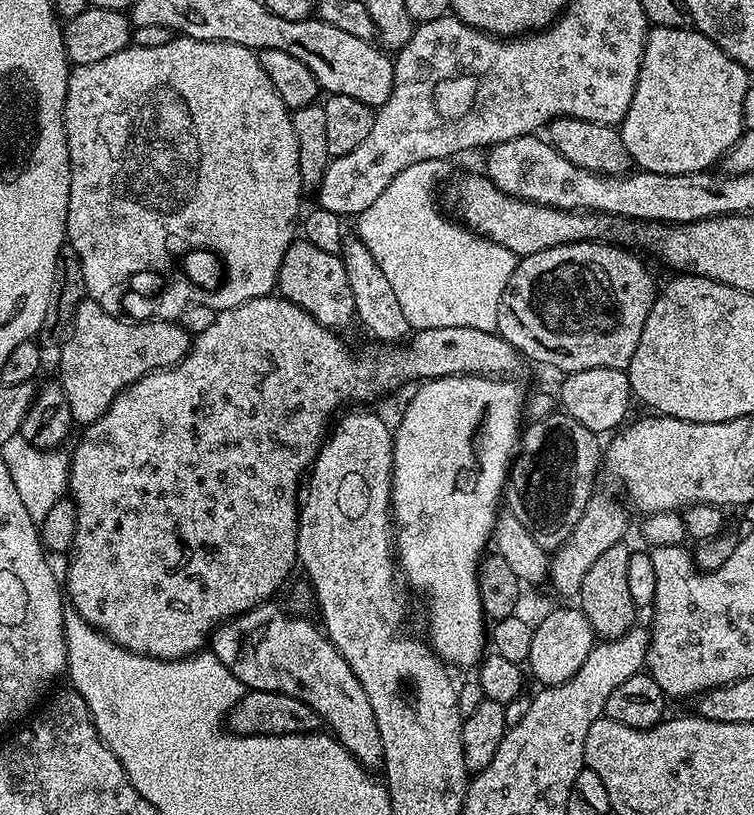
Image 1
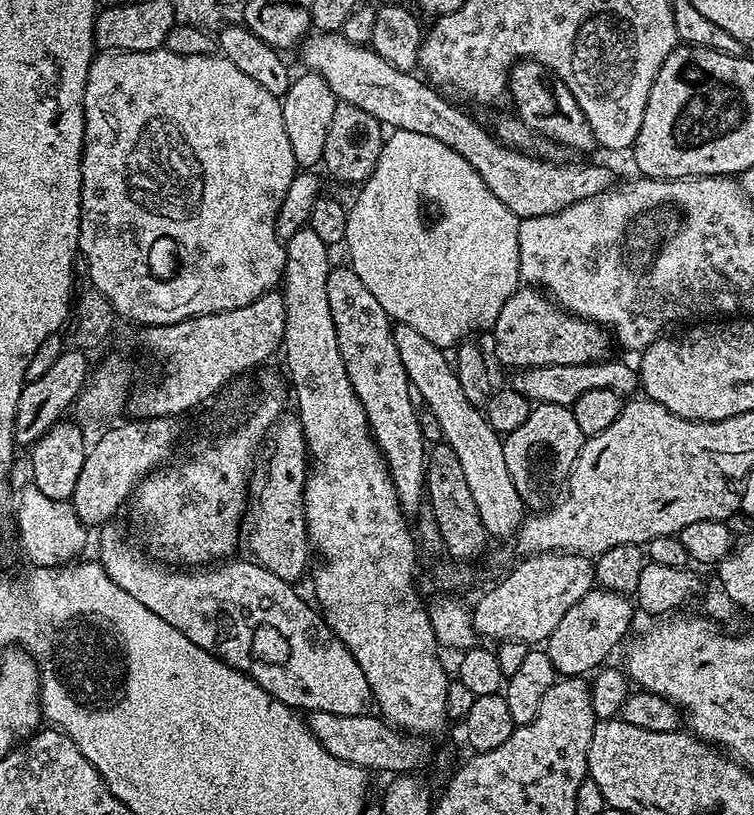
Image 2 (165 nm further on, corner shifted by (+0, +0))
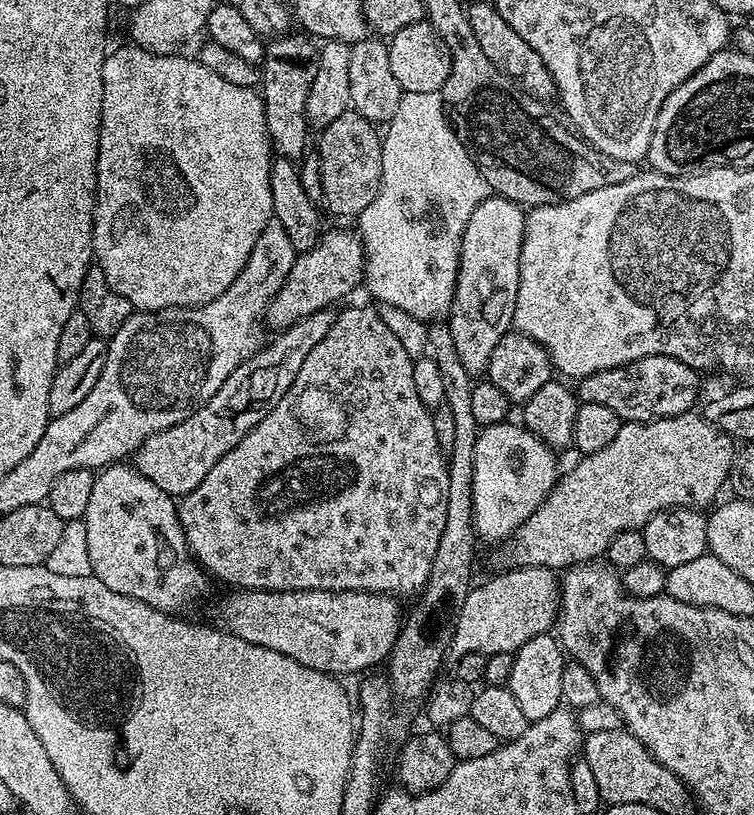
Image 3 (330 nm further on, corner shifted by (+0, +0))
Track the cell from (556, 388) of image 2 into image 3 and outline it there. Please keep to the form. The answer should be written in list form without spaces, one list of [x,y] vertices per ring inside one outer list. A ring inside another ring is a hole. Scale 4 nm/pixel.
[[[647,356],[638,358],[626,366],[614,366],[598,370],[589,376],[579,377],[574,391],[583,403],[607,406],[618,414],[621,422],[649,424],[651,420],[661,420],[693,411],[697,406],[696,395],[700,392],[697,369],[678,362],[669,356]]]

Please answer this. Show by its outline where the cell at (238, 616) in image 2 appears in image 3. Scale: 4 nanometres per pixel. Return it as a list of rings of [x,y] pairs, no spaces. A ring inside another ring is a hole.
[[[117,462],[108,465],[107,468],[101,468],[95,473],[95,478],[94,491],[90,494],[90,502],[86,505],[86,514],[83,518],[84,525],[86,526],[86,550],[90,550],[92,575],[98,578],[98,582],[110,586],[110,590],[114,590],[114,594],[126,594],[126,598],[134,598],[135,600],[146,602],[146,606],[156,608],[159,612],[180,614],[183,613],[183,608],[194,607],[207,594],[210,577],[201,568],[200,562],[193,558],[192,551],[188,549],[188,543],[180,525],[178,504],[174,497],[166,494],[166,490],[158,490],[158,486],[154,486],[154,482],[150,482],[150,478],[143,476],[137,468],[128,462]]]

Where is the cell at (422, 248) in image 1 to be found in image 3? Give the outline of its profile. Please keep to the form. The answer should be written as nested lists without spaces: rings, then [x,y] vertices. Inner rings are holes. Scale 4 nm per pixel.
[[[439,92],[430,94],[410,94],[401,95],[398,102],[398,110],[394,110],[394,118],[388,121],[382,132],[382,182],[374,202],[366,206],[358,217],[358,231],[360,239],[364,242],[364,284],[372,291],[372,296],[376,300],[381,300],[384,304],[389,304],[392,308],[397,308],[400,312],[405,312],[408,316],[413,316],[416,320],[423,322],[436,322],[447,317],[452,308],[452,299],[455,294],[456,275],[459,273],[460,260],[460,240],[466,230],[467,220],[474,213],[478,205],[490,196],[490,189],[486,178],[474,166],[470,154],[462,146],[460,139],[456,137],[456,132],[452,125],[448,123],[448,114],[444,111],[444,100]]]

